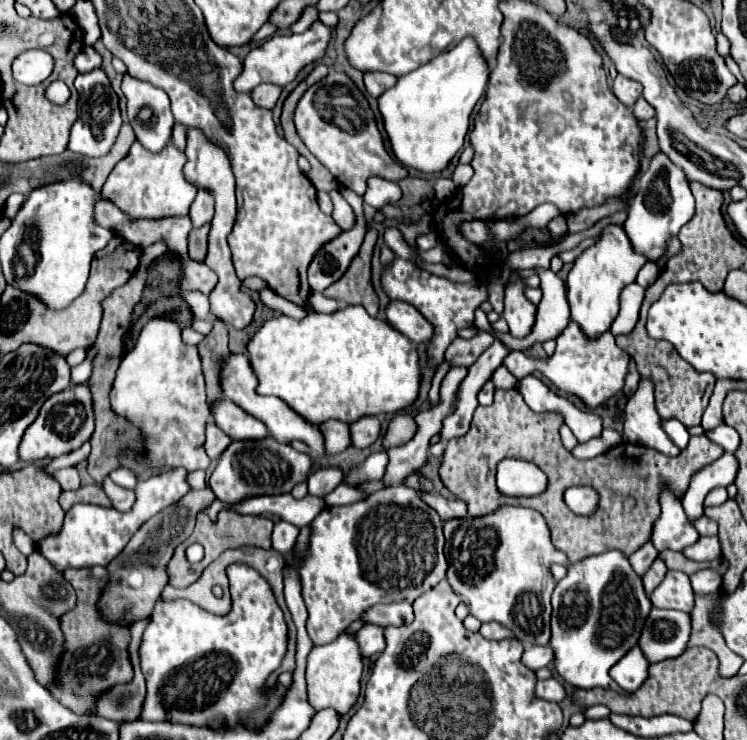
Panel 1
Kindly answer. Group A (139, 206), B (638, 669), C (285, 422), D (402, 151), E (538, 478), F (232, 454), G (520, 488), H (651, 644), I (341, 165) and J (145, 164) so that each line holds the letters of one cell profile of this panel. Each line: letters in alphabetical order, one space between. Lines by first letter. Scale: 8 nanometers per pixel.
A J
B
C
D
E G
F
H
I

